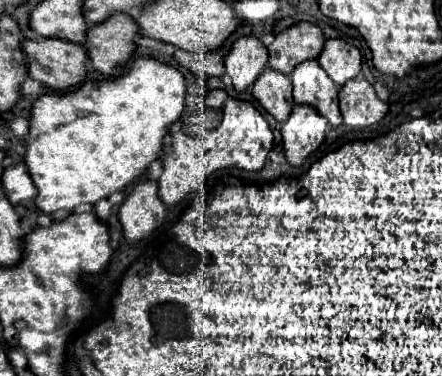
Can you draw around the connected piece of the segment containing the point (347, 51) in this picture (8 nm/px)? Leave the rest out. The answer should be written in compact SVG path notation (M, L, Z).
M328 38L324 42L324 48L318 56L320 66L326 70L326 74L342 86L346 80L356 78L360 74L362 56L356 46L342 38Z

